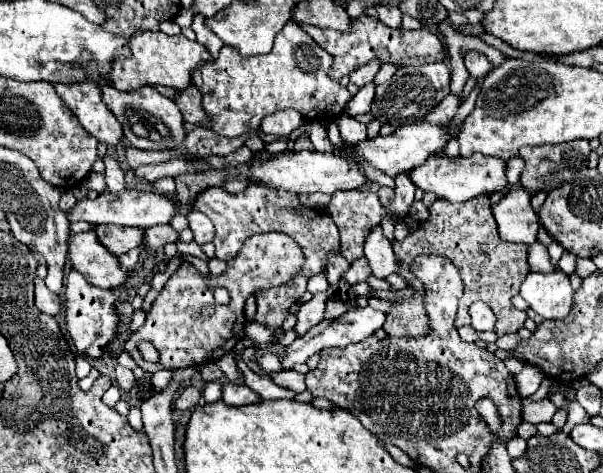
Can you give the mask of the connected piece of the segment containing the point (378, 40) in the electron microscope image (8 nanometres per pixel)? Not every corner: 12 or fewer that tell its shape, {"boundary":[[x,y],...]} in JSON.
{"boundary":[[372,16],[350,32],[302,26],[334,56],[330,78],[360,66],[444,60],[430,30],[390,28]]}

